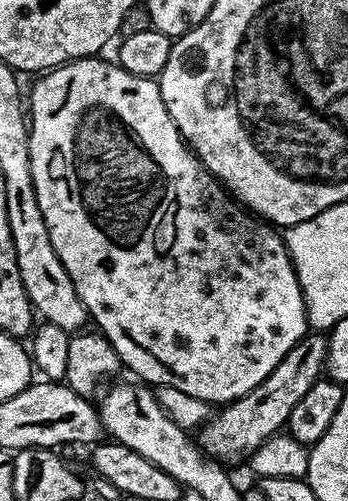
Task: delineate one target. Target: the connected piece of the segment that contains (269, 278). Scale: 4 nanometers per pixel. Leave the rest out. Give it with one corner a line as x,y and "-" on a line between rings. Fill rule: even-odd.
94,56
91,58
76,58
73,62
65,62
61,66
54,66
51,70
46,70
40,75
41,78
33,86
33,91
28,91
27,94
27,121
29,124
29,155
31,156
31,180
35,184
35,200
39,200
39,212
43,212
43,220
47,224
47,236
51,240
51,244
55,248
55,252
59,256
59,260
63,264
63,268
67,268
67,276
71,276
71,284
75,284
75,292
79,296
79,300
83,300
85,310
89,313
90,319
95,323
96,329
105,335
115,348
115,352
121,358
121,365
126,371
134,370
138,374
142,383
148,384
150,387
170,386
171,388
179,388
179,392
187,392
187,396
195,396
202,404
209,402
217,402
216,404
228,404
237,398
242,398
247,392
251,392
259,384
263,384
263,380
267,380
267,376
271,376
271,372
275,372
275,368
279,368
279,364
287,356
287,352
291,352
291,348
295,348
295,344
299,344
299,340
303,340
305,335
310,333
311,327
309,317
305,311
305,297
301,291
301,284
297,279
297,273
293,267
293,258
289,255
289,248
284,237
281,238
276,229
270,223
262,220
258,215
248,211
240,202
234,200
229,191
221,185
218,179
214,178
208,170
202,166
197,155
189,149
186,141
182,138
177,130
177,125
171,120
171,116
167,112
167,108
163,104
163,96
161,95
160,85
154,79
144,78
143,76
135,76
131,72
127,72
116,61
104,62
104,57

